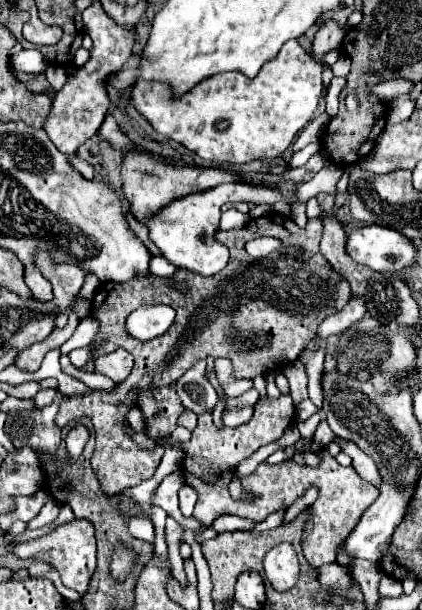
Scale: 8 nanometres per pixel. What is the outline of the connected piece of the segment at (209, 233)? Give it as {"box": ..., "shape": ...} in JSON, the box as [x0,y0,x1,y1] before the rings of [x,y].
{"box":[147,166,343,276],"shape":[[[325,166],[313,176],[313,180],[301,184],[299,190],[293,192],[293,194],[283,194],[277,188],[253,186],[253,184],[247,184],[247,182],[235,182],[235,184],[215,186],[215,188],[211,188],[207,192],[201,192],[201,194],[183,196],[177,202],[165,206],[159,214],[155,214],[149,220],[149,224],[147,224],[149,238],[159,246],[163,256],[169,262],[173,262],[175,266],[197,272],[201,276],[213,276],[221,268],[225,268],[227,262],[229,262],[229,248],[225,248],[223,244],[219,244],[215,240],[215,234],[219,230],[221,206],[223,204],[228,202],[246,202],[252,205],[272,205],[275,202],[285,202],[285,204],[303,202],[305,204],[309,198],[313,198],[313,194],[319,194],[319,192],[327,192],[331,196],[337,196],[337,182],[339,182],[341,174],[343,174],[341,166]]]}

